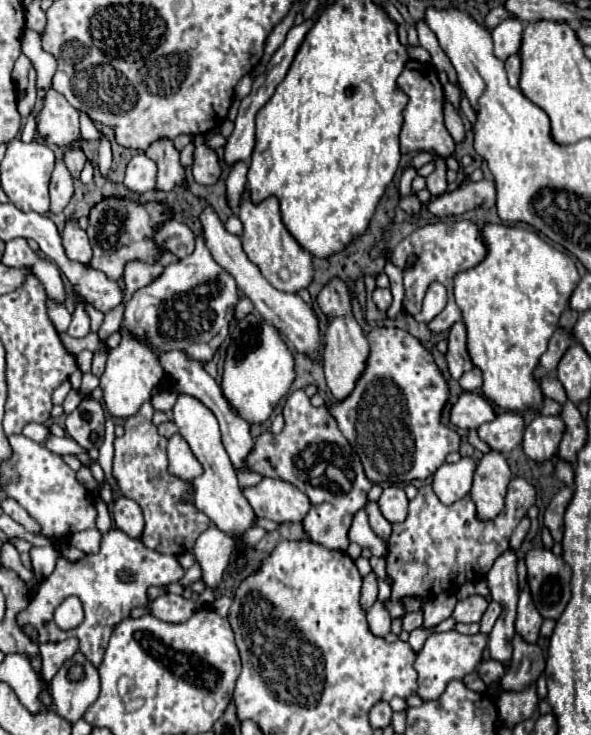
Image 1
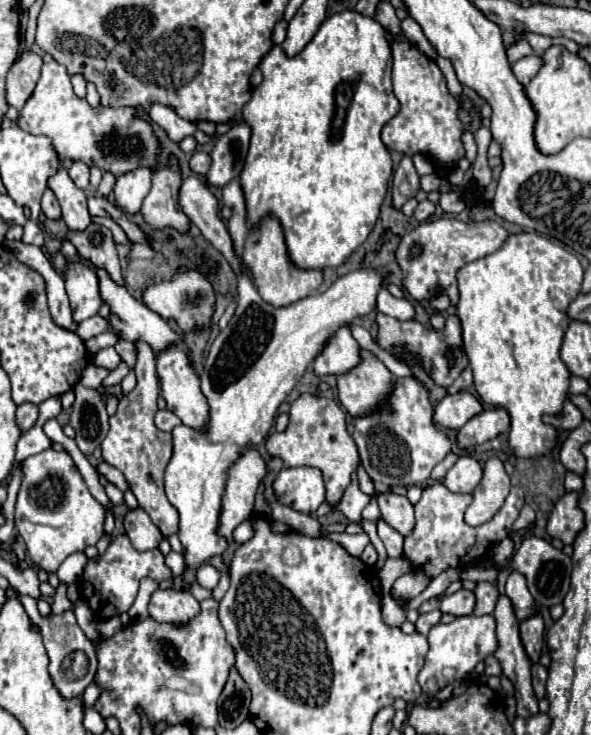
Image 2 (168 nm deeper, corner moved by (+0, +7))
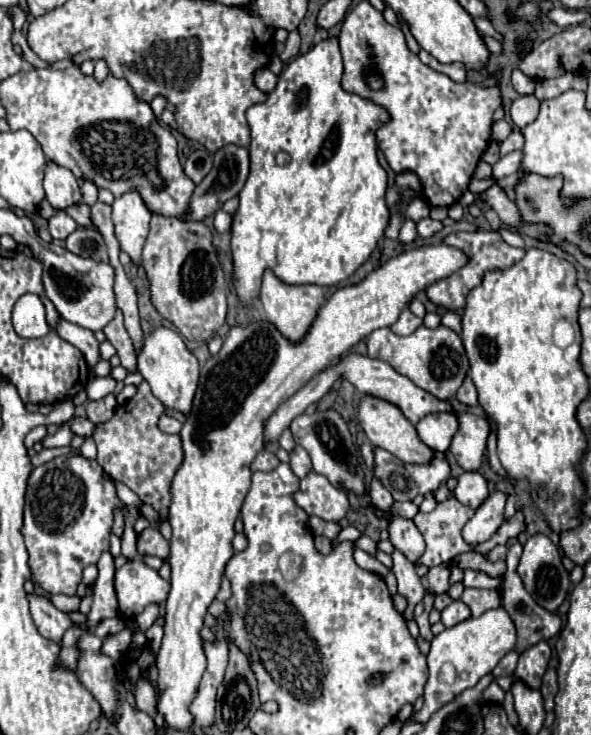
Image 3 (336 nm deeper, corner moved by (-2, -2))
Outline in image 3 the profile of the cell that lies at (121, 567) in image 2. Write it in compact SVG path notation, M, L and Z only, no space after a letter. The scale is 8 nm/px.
M140 557L126 561L114 575L118 611L126 619L134 619L148 603L162 603L168 597L168 581L148 567Z

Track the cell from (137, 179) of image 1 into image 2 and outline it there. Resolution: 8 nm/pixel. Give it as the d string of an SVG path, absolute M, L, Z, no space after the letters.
M138 168L126 176L118 176L114 186L118 208L122 208L126 214L138 214L146 194L150 192L150 178L152 172L148 168Z

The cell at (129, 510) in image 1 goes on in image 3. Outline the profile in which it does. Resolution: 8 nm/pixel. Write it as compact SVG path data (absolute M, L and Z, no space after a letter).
M148 527L138 535L136 547L140 555L158 555L162 559L168 559L168 541L154 527Z

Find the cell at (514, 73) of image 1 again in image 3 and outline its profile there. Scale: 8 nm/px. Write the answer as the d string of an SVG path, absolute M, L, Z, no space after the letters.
M520 95L518 99L514 99L514 103L510 107L510 117L512 117L514 125L518 129L524 129L528 123L532 123L536 119L538 107L540 107L540 101L534 95Z

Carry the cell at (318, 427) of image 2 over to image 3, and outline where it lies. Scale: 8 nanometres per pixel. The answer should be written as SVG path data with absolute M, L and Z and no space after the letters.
M296 445L294 451L290 453L290 467L292 467L292 471L294 471L300 479L306 477L308 471L312 469L311 459L300 445Z

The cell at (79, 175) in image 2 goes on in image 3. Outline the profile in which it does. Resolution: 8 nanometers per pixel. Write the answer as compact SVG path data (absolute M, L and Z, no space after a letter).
M82 181L80 183L80 191L82 191L82 201L86 205L94 205L98 199L98 189L96 185L92 185L92 181Z

